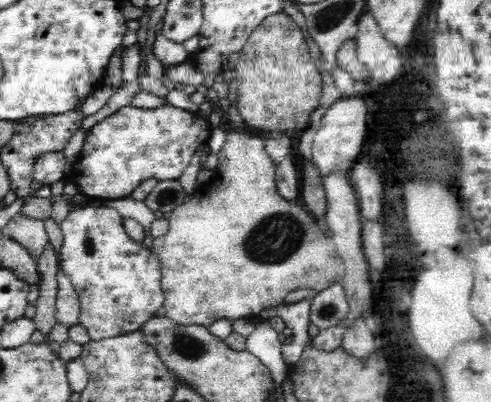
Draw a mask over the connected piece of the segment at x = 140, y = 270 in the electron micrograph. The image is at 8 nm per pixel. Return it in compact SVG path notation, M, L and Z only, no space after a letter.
M89 201L84 204L83 208L79 208L69 213L69 215L60 223L60 228L63 237L63 247L61 247L60 255L60 269L69 276L70 283L73 284L74 291L78 295L80 300L80 315L79 323L87 330L89 334L89 339L93 341L101 341L107 339L108 337L117 337L121 334L126 334L129 332L138 331L149 318L153 318L155 312L163 305L164 297L163 290L161 290L161 269L160 261L157 258L157 254L152 254L147 251L145 247L141 247L139 243L134 243L129 236L125 233L123 229L123 216L117 211L109 206L103 206L99 202Z

